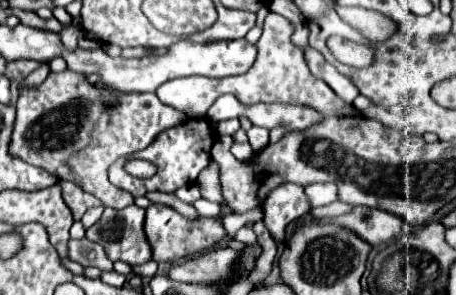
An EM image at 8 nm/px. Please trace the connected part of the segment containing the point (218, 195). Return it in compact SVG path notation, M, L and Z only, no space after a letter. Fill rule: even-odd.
M213 160L209 167L201 171L197 177L196 185L199 187L203 198L219 204L223 214L232 214L232 210L229 207L222 205L223 195L219 177L219 165Z

